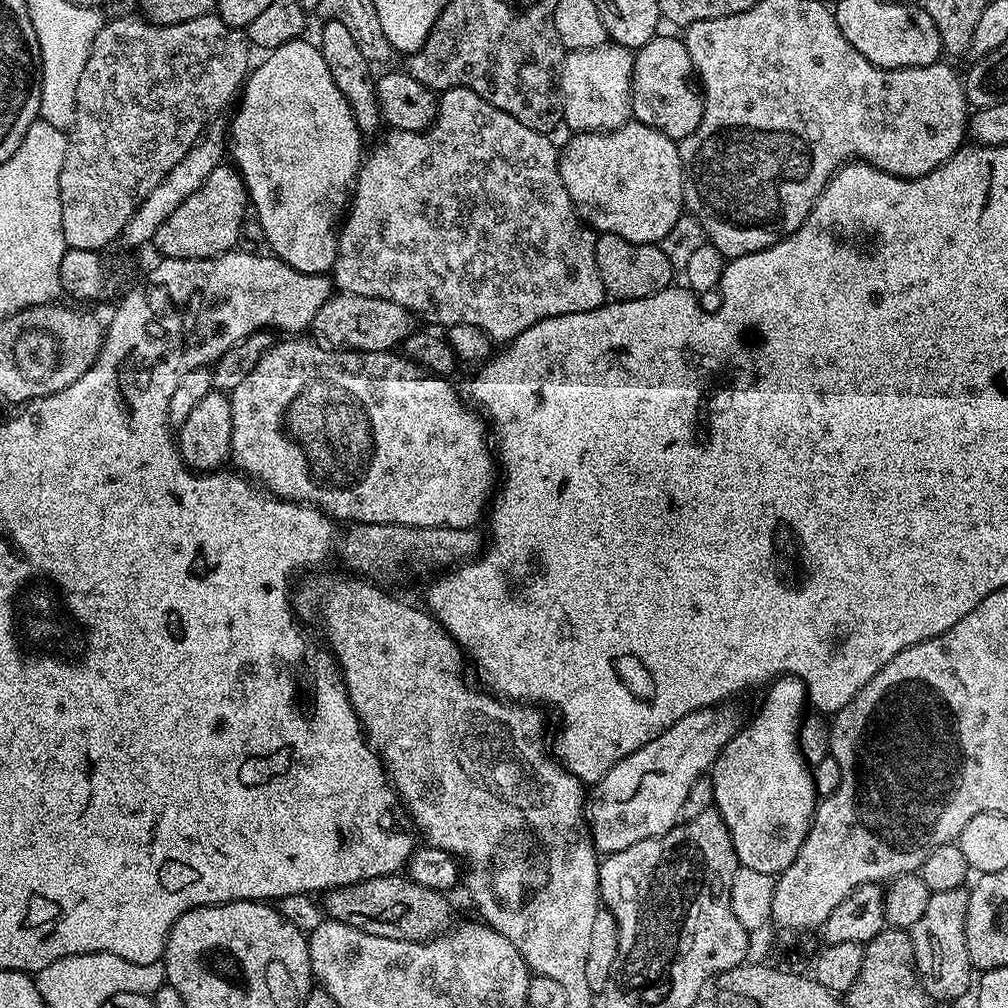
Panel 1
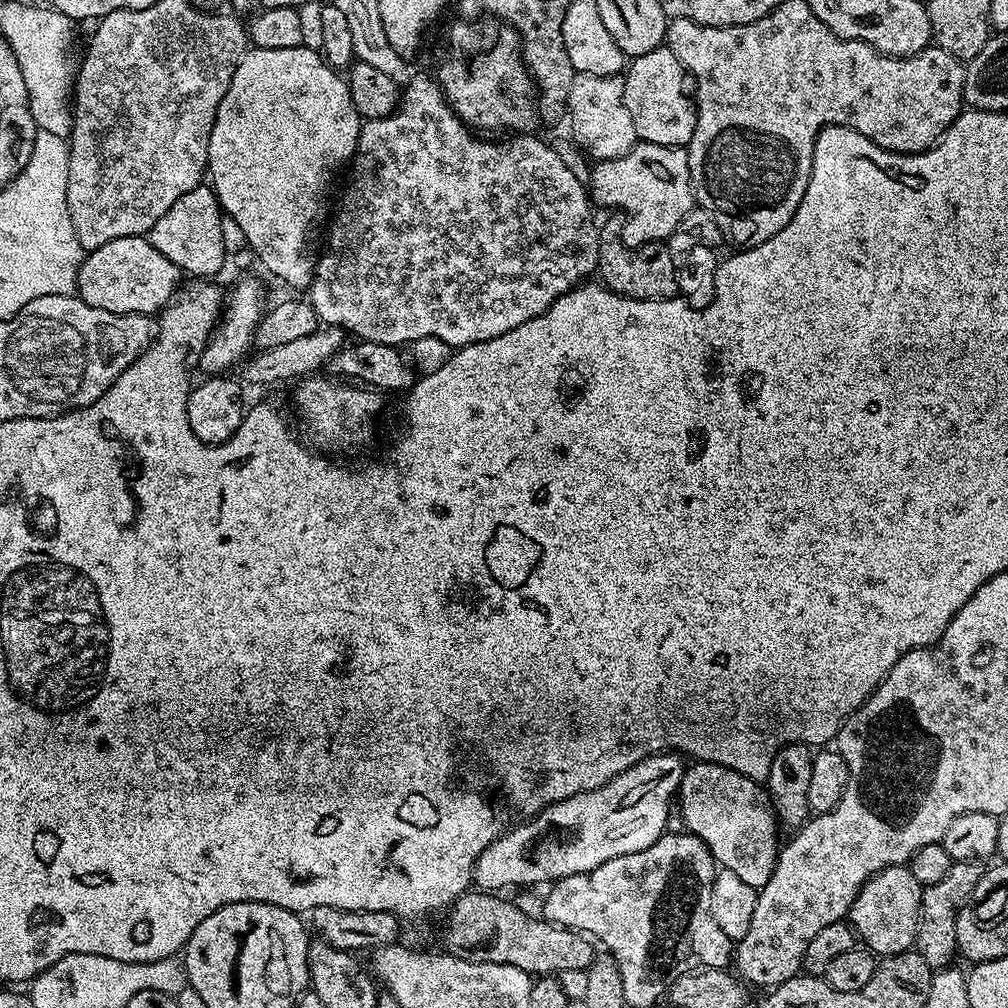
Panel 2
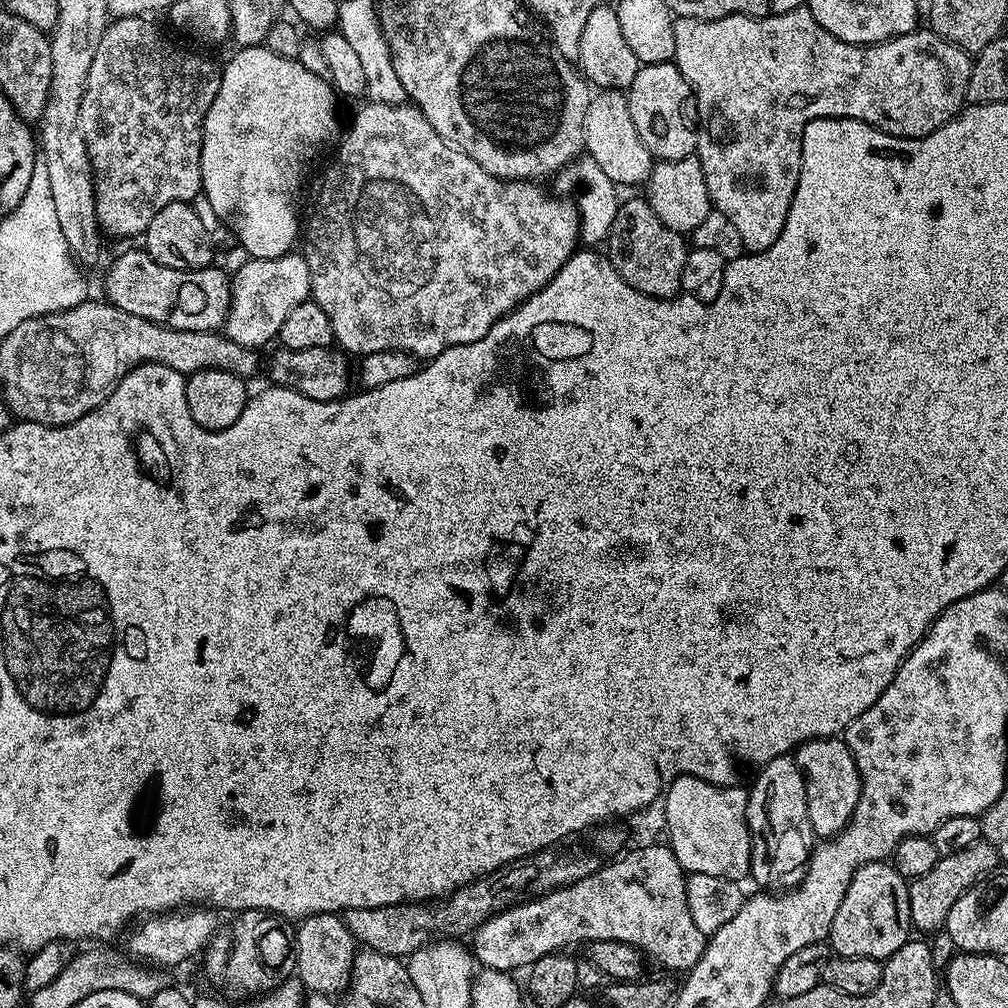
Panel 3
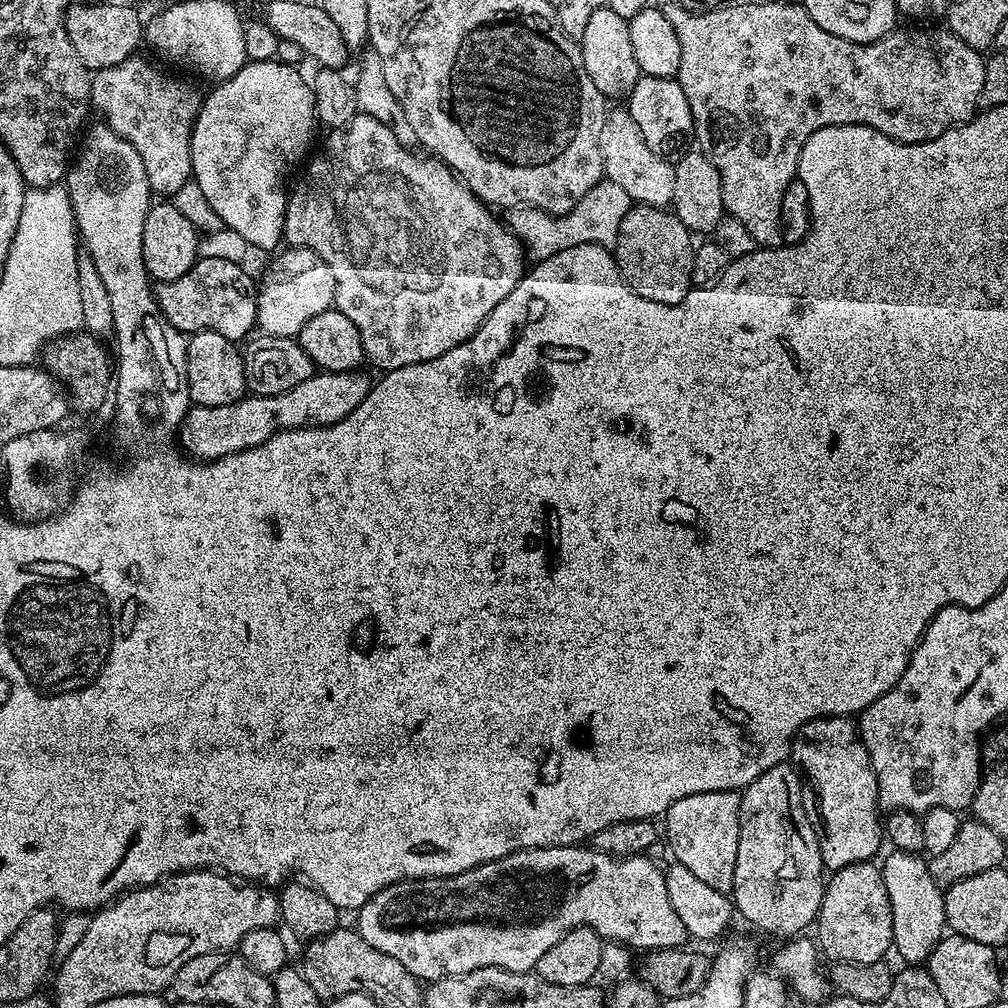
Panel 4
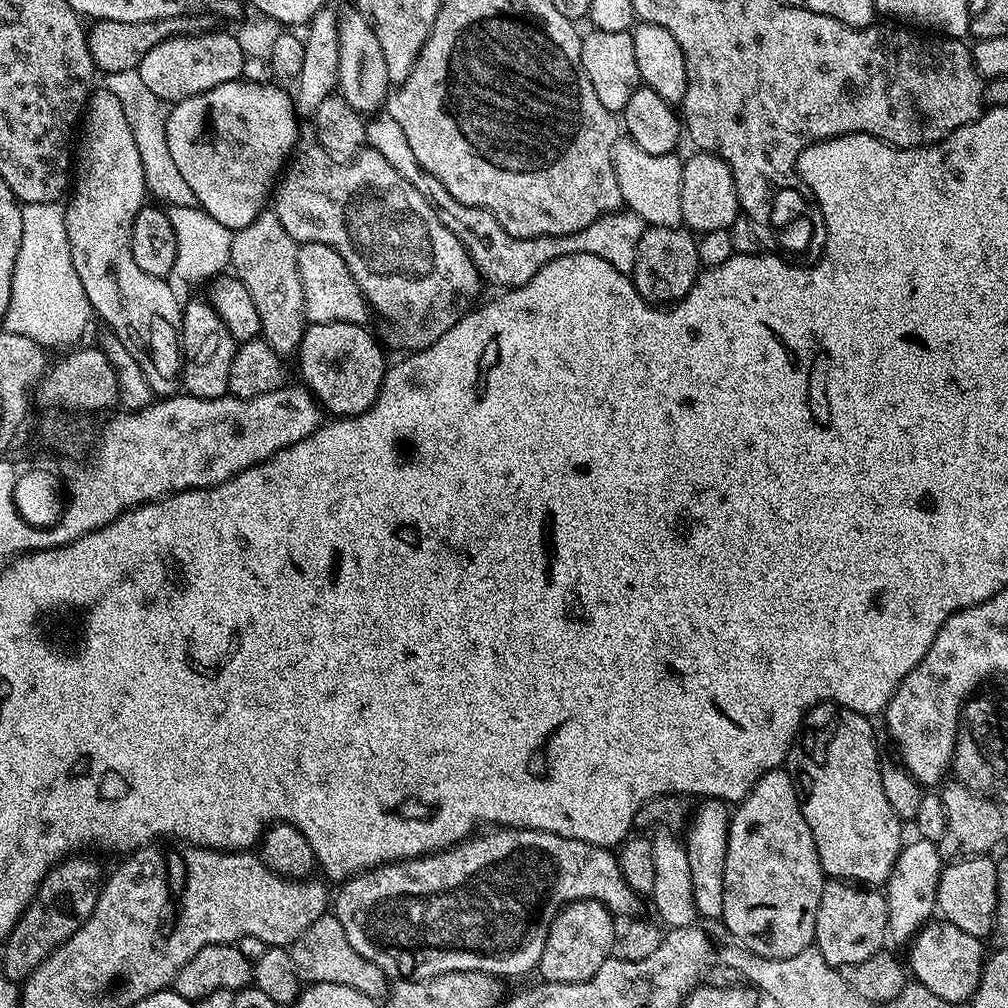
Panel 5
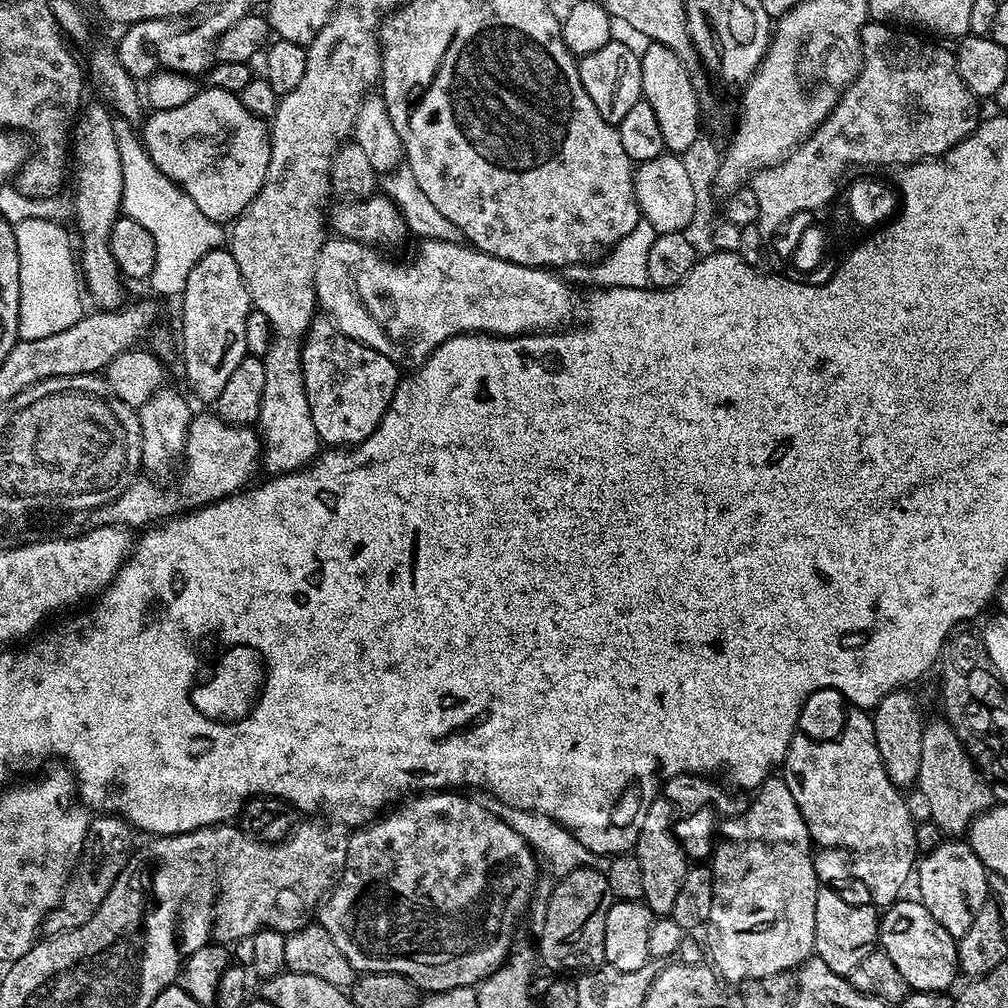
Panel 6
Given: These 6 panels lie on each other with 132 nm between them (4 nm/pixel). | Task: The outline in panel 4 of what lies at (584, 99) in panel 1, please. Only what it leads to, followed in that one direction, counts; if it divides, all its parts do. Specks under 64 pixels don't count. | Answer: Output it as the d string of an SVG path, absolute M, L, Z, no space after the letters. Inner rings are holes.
M623 107L616 108L604 117L602 134L600 135L600 153L604 163L604 175L609 180L618 182L626 194L636 204L649 204L662 208L673 203L676 195L676 169L665 157L654 154L650 146L646 146L642 133L638 130L634 118Z

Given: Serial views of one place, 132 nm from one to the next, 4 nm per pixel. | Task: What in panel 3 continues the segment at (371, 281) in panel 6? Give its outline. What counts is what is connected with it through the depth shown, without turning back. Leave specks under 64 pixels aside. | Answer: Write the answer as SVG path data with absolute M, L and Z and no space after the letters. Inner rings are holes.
M289 254L278 258L249 258L240 270L231 273L232 301L228 319L224 321L223 335L238 346L257 350L263 344L275 341L282 330L282 322L290 315L290 310L312 294L310 270L303 255Z

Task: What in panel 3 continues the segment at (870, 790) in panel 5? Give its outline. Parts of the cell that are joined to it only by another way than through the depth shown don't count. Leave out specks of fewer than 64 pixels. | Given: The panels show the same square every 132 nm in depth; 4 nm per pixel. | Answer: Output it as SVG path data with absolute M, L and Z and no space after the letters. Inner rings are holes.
M823 736L808 740L795 749L794 759L804 776L806 786L806 814L810 814L810 826L820 838L831 838L845 828L858 806L860 775L850 754L847 742L835 736Z

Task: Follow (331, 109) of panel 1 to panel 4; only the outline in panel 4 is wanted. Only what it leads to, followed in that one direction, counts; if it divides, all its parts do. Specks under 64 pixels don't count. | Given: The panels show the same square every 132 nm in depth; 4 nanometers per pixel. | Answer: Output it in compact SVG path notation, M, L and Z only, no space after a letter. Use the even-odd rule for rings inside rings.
M277 59L246 62L238 74L229 80L219 81L213 87L216 89L203 97L192 127L192 180L202 188L206 201L218 214L223 227L237 231L253 249L272 248L281 243L284 211L288 205L284 175L291 164L298 163L300 159L303 161L309 155L308 147L318 129L311 83L303 80L296 71L293 65L281 64Z

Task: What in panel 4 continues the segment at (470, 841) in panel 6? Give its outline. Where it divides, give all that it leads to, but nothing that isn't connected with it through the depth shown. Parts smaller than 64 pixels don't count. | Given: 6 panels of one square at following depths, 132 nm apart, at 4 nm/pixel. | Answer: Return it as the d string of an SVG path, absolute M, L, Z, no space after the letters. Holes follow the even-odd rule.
M574 844L558 846L557 848L518 850L506 854L506 858L502 858L500 861L495 860L494 862L479 864L462 874L454 874L453 876L432 876L428 880L403 880L378 890L378 894L371 896L358 909L357 916L360 917L354 921L354 927L359 932L360 937L370 946L374 946L374 950L382 950L386 954L390 954L390 958L398 958L398 962L402 962L402 966L406 966L406 970L410 970L410 974L421 982L431 982L440 979L442 976L466 974L470 970L478 970L486 966L505 968L515 972L531 972L535 969L538 958L542 958L542 954L546 954L546 950L550 950L550 946L554 946L554 942L558 942L558 938L565 936L569 928L581 926L593 928L605 941L627 944L632 950L637 950L636 948L644 948L643 950L678 948L689 939L688 931L682 926L682 921L678 919L678 913L675 912L674 906L670 906L670 898L666 895L666 878L657 861L649 860L644 854L614 858L605 852L597 852L591 846Z

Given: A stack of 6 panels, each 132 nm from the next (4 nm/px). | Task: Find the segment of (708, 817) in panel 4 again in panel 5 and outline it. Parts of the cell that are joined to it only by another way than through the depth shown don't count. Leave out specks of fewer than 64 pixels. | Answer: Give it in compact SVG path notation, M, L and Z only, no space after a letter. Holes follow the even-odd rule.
M705 799L700 809L693 811L686 828L686 847L690 858L690 878L694 882L694 898L697 913L704 920L720 920L722 894L726 874L726 846L728 845L728 821L730 812L725 801Z

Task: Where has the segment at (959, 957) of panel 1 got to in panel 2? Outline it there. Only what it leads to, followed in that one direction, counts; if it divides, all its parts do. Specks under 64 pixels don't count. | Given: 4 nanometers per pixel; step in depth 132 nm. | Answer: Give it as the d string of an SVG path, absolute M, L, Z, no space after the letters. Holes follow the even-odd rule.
M958 860L950 866L950 874L938 882L927 885L920 893L920 929L916 932L915 951L928 963L928 967L937 970L949 967L952 959L957 959L956 923L960 907L968 900L968 895L982 882L985 865L978 860Z

